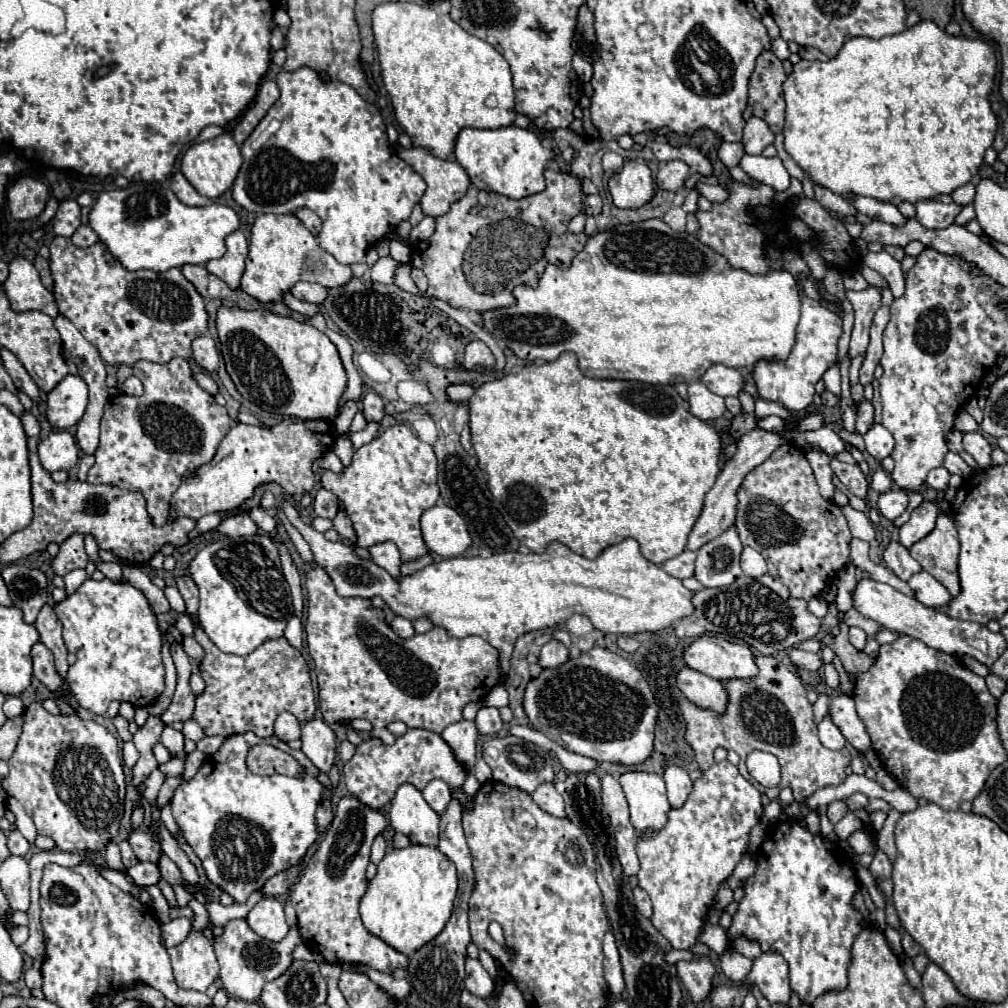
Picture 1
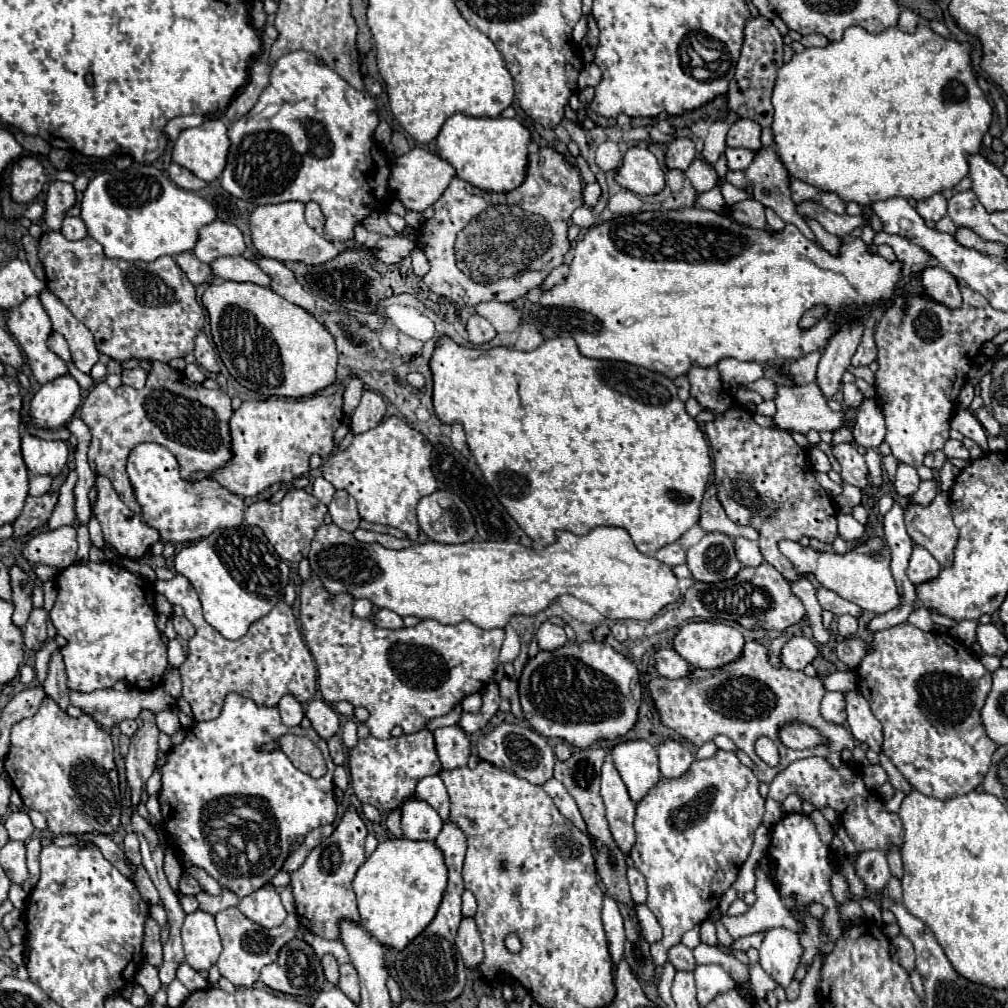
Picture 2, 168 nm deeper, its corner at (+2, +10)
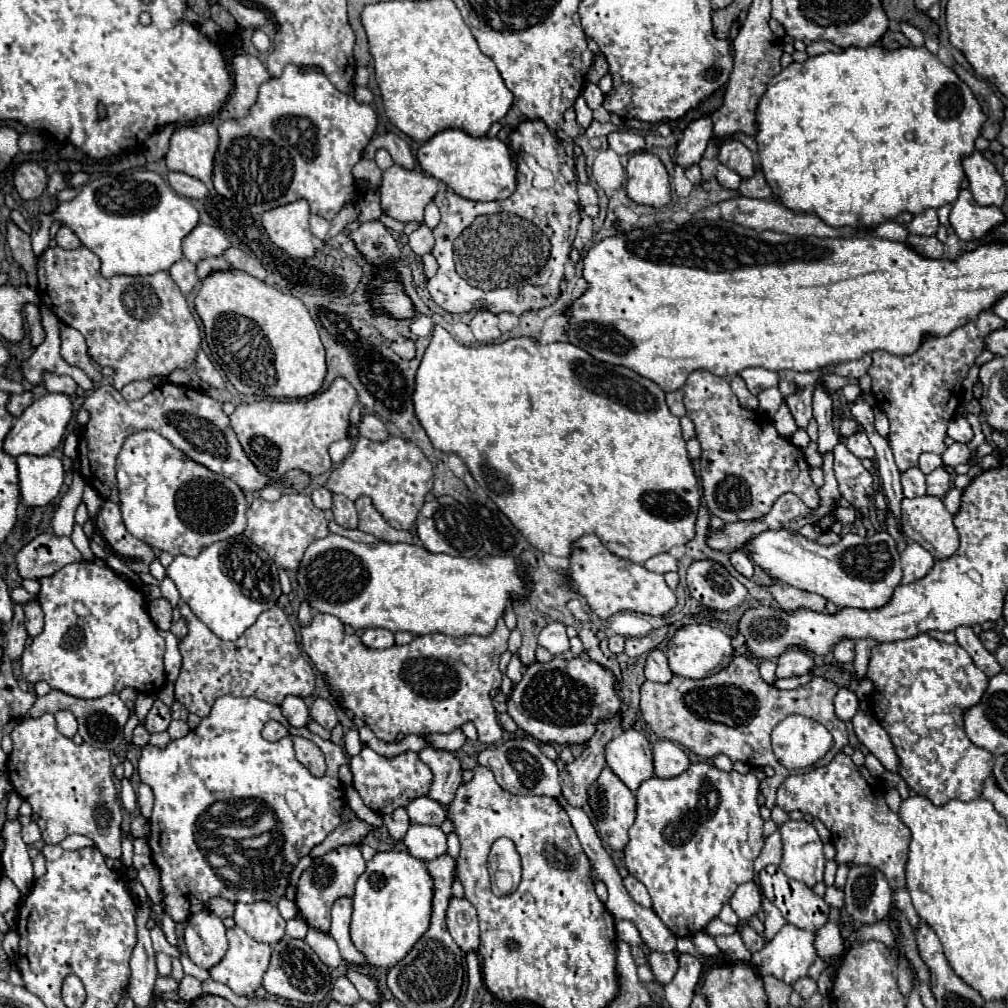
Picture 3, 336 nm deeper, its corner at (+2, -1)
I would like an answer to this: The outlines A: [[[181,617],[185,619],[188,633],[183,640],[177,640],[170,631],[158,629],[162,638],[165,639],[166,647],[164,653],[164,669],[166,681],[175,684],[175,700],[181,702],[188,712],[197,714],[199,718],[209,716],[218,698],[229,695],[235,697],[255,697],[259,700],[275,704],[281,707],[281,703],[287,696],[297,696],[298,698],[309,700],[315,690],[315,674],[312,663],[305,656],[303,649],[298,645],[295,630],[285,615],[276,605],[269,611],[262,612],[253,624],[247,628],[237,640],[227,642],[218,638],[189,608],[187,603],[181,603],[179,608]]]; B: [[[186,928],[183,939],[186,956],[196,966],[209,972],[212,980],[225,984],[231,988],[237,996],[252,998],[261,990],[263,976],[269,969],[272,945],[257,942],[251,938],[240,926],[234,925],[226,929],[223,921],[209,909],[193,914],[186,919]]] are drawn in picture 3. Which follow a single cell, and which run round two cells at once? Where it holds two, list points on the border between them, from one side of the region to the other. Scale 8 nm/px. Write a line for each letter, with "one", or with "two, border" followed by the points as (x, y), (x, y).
A: two, border (179, 641), (178, 649), (181, 665), (174, 683)
B: two, border (226, 929), (226, 951), (220, 960), (207, 970)

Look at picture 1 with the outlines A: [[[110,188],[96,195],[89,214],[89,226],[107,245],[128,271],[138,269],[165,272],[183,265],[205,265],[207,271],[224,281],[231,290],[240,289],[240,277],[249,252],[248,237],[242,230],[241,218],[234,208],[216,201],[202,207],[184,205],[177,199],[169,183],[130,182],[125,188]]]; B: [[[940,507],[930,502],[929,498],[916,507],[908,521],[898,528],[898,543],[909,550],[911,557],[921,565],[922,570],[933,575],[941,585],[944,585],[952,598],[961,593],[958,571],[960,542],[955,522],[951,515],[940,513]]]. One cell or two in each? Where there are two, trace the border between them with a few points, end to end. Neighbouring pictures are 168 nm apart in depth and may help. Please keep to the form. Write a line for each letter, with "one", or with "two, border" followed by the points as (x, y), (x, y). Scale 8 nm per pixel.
A: two, border (241, 228), (233, 230), (224, 239), (223, 254), (219, 258), (212, 258), (205, 265)
B: two, border (940, 514), (936, 517), (934, 527), (923, 538), (915, 542), (910, 549)

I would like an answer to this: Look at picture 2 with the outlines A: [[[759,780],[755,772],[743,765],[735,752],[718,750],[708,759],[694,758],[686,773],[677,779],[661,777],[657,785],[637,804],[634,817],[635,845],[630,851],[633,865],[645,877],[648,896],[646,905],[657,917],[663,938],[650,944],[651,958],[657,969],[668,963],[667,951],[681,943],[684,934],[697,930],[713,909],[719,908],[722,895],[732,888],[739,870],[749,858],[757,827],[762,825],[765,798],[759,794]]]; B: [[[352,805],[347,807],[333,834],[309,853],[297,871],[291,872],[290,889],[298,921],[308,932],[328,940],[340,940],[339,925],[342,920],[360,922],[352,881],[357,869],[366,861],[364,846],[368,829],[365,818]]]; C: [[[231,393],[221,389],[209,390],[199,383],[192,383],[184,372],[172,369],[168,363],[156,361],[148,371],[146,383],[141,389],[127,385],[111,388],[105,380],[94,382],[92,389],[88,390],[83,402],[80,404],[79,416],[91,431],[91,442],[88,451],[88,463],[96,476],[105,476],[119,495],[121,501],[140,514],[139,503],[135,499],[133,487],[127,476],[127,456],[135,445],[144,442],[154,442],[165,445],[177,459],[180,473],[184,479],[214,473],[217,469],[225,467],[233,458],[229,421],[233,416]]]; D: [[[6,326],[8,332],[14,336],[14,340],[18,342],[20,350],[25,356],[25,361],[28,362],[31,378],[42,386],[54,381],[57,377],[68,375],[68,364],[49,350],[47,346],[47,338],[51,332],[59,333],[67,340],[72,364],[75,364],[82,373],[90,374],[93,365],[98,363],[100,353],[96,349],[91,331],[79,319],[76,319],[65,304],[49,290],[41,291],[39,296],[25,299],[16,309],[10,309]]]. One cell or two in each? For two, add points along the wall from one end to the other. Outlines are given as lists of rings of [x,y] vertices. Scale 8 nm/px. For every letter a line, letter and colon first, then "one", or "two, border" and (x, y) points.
A: one
B: one
C: one
D: two, border (38, 296), (42, 307), (48, 315), (52, 331)

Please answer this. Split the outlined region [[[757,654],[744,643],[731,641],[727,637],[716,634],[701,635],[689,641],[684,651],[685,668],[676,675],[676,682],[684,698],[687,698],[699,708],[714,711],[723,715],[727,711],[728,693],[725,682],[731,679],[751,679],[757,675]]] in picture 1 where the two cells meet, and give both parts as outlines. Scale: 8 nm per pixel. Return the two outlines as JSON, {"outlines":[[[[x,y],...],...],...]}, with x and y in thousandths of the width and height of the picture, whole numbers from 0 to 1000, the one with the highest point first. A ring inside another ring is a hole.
{"outlines":[[[[700,629],[684,636],[682,644],[679,646],[678,656],[681,662],[719,678],[725,674],[749,672],[753,667],[749,656],[750,651],[748,645],[738,638],[725,636],[721,632],[714,632],[710,629]]],[[[681,662],[671,670],[671,677],[679,692],[693,702],[717,709],[721,705],[722,688],[719,678]]]]}

